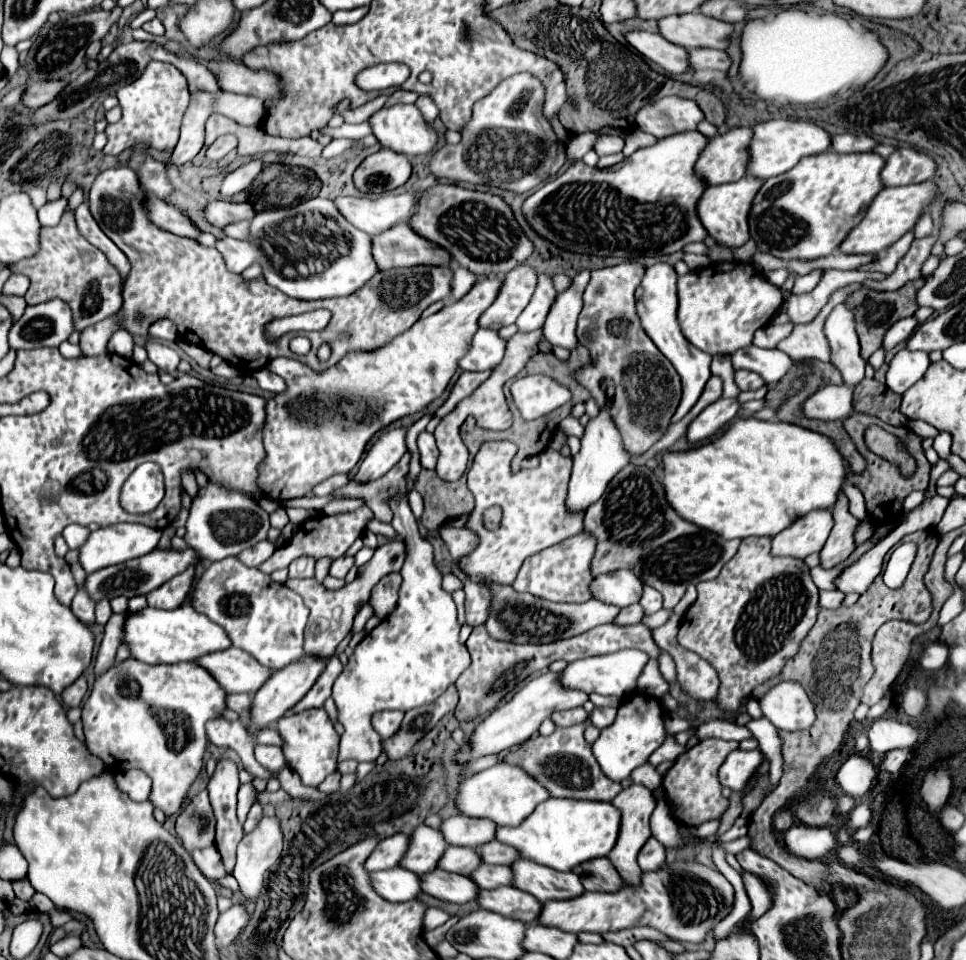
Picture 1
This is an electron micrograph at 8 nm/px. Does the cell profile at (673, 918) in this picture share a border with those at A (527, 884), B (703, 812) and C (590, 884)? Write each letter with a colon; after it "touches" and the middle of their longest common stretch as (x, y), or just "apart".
A: touches (566, 898)
B: apart
C: touches (604, 891)

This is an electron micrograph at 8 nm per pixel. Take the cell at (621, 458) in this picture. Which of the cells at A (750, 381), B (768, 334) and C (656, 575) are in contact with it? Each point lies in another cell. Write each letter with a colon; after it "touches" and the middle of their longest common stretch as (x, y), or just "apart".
A: apart
B: apart
C: touches (606, 486)

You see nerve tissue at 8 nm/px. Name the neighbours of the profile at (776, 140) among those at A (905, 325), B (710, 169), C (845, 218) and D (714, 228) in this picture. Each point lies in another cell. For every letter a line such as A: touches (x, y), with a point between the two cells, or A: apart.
A: apart
B: touches (749, 149)
C: touches (796, 164)
D: touches (755, 176)

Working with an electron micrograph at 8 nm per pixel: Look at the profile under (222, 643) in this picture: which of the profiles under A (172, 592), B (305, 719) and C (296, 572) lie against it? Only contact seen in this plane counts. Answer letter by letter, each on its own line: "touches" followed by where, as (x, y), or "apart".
A: touches (163, 608)
B: apart
C: apart

